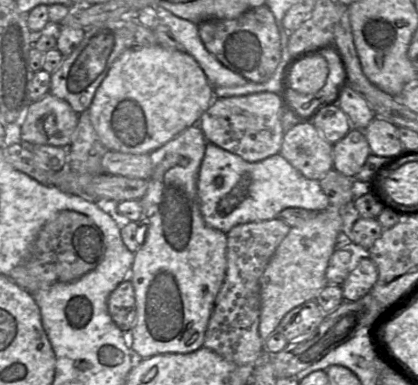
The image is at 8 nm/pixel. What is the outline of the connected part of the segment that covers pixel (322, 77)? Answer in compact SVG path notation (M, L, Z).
M314 56L297 62L288 79L289 89L295 90L301 97L316 94L326 83L329 74L328 60L323 56Z

